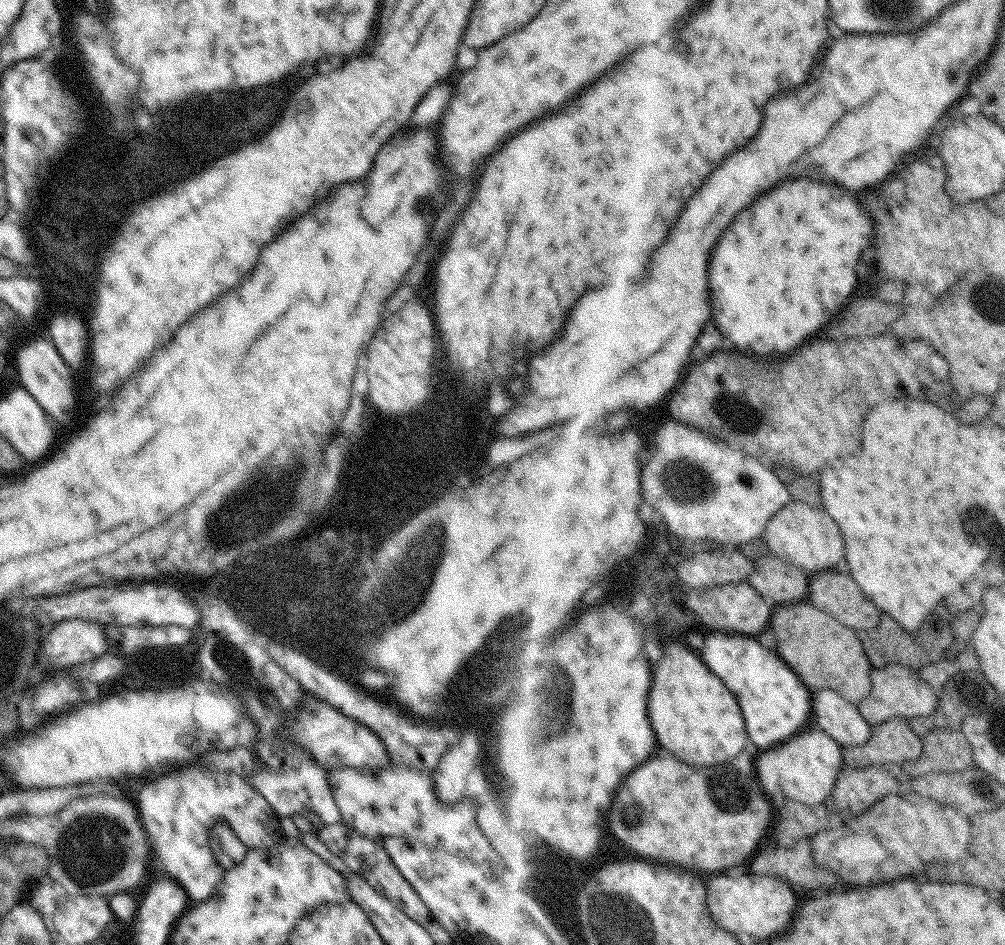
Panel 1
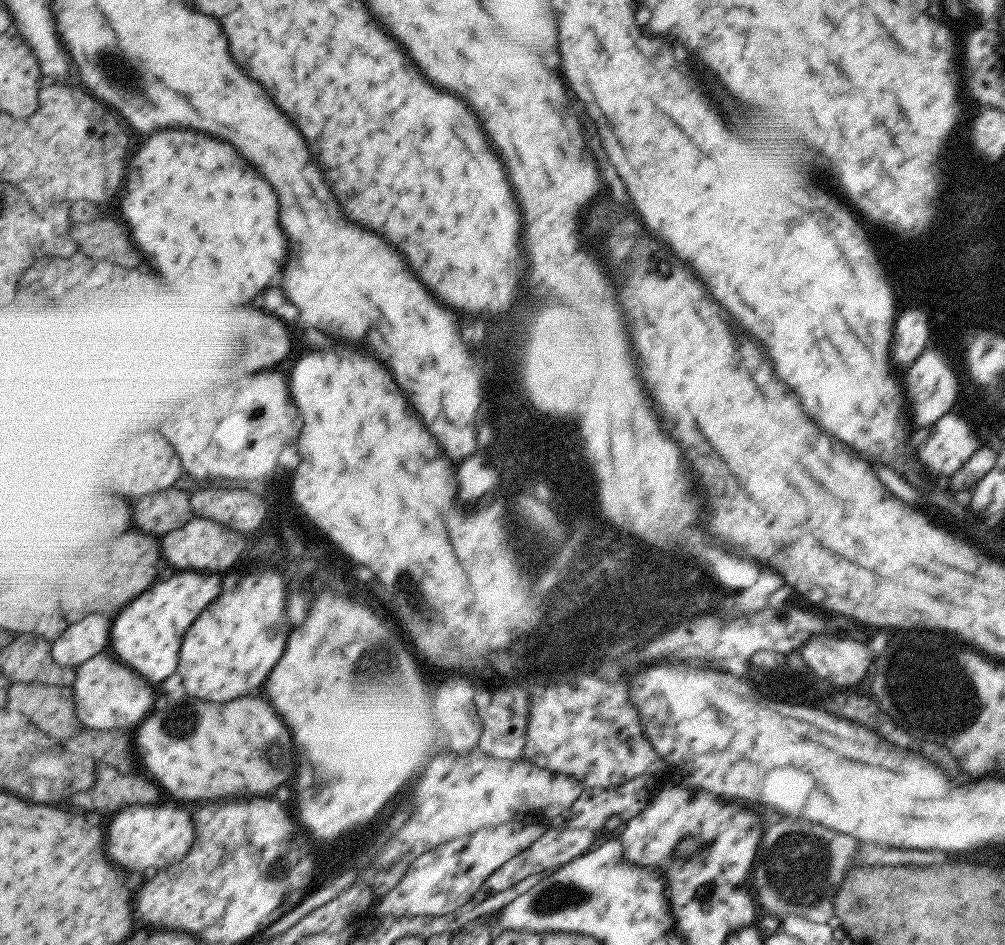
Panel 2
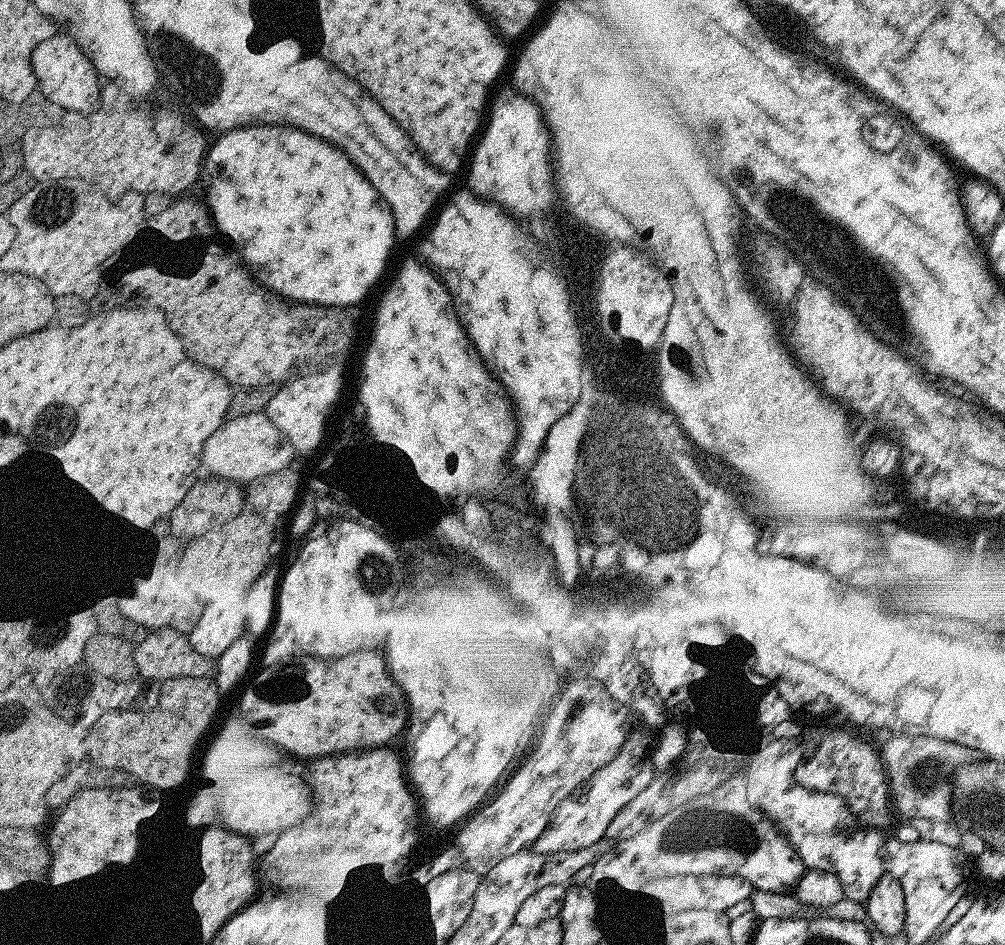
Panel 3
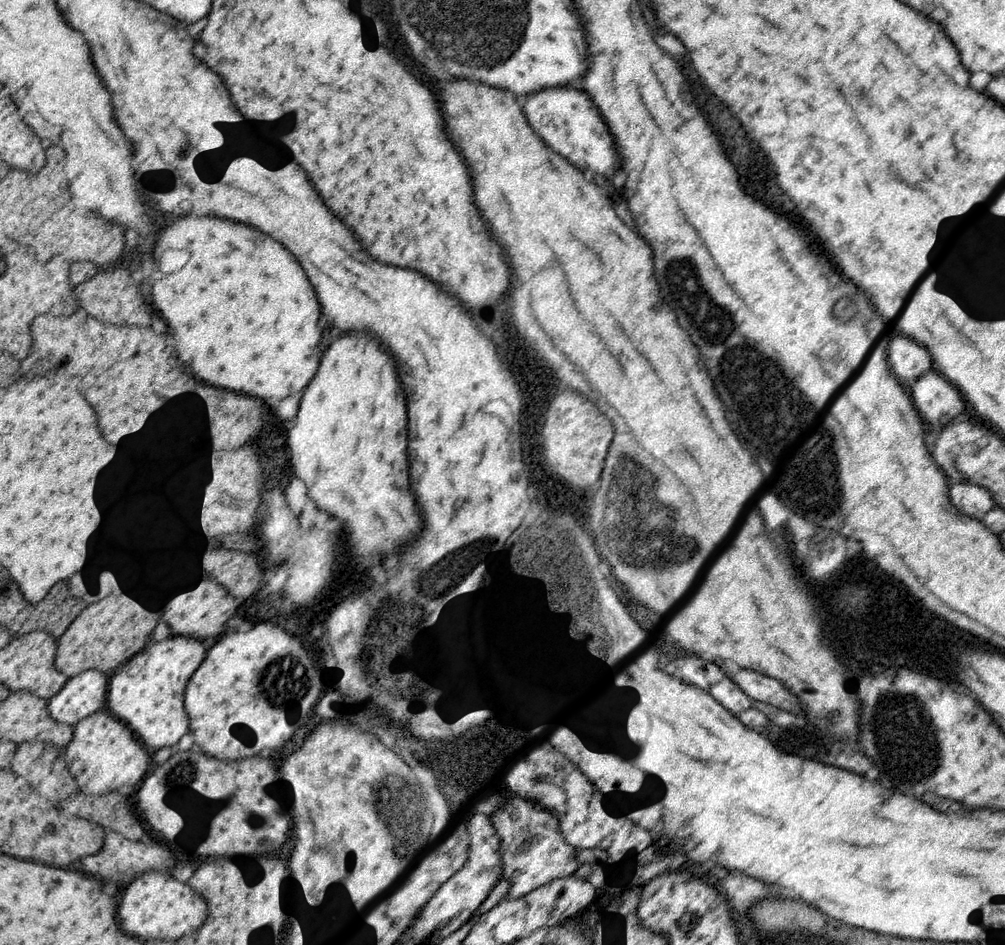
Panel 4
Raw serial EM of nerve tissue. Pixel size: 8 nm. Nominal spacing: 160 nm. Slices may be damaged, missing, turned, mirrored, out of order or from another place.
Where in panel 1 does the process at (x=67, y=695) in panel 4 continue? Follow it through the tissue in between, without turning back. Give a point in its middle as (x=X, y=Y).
(x=840, y=722)

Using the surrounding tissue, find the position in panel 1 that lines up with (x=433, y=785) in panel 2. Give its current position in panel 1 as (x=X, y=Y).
(x=481, y=802)

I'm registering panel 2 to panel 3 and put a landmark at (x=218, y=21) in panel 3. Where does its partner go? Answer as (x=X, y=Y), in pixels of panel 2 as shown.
(x=154, y=39)

